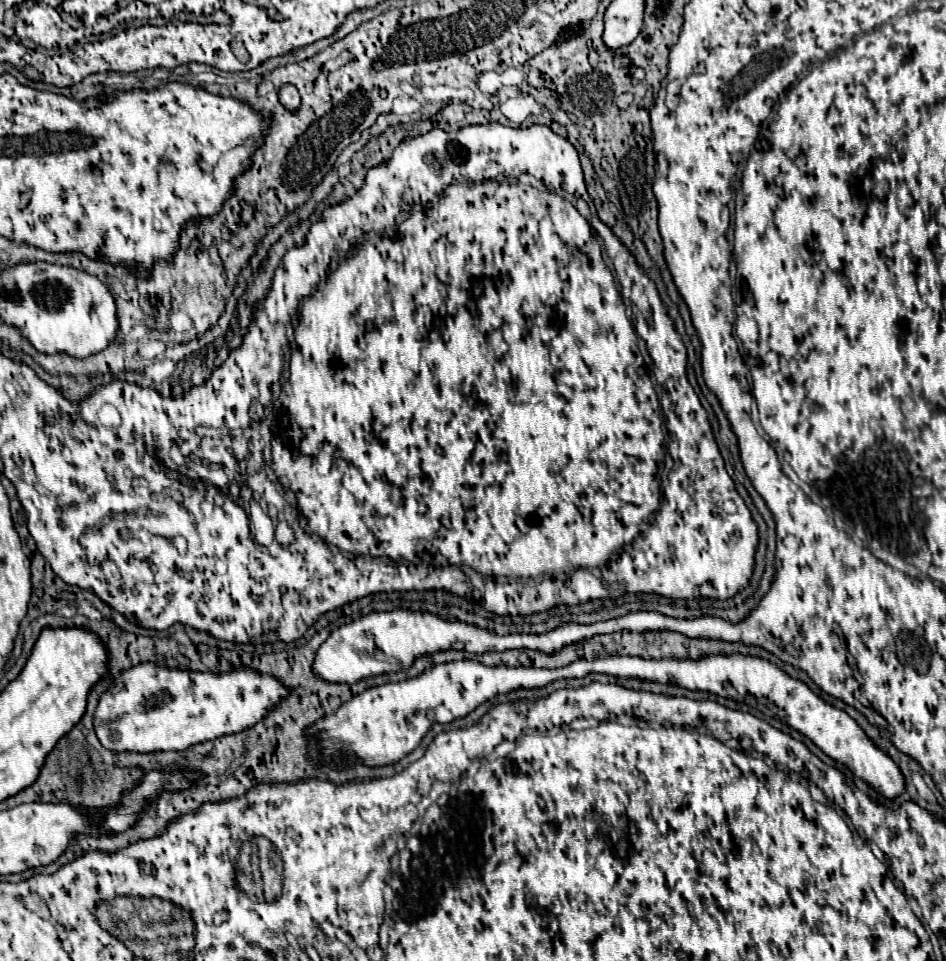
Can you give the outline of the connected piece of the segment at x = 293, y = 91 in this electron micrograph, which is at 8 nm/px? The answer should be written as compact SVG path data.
M292 85L292 87L280 87L280 101L284 103L284 107L288 109L296 109L300 107L300 93L298 89Z

